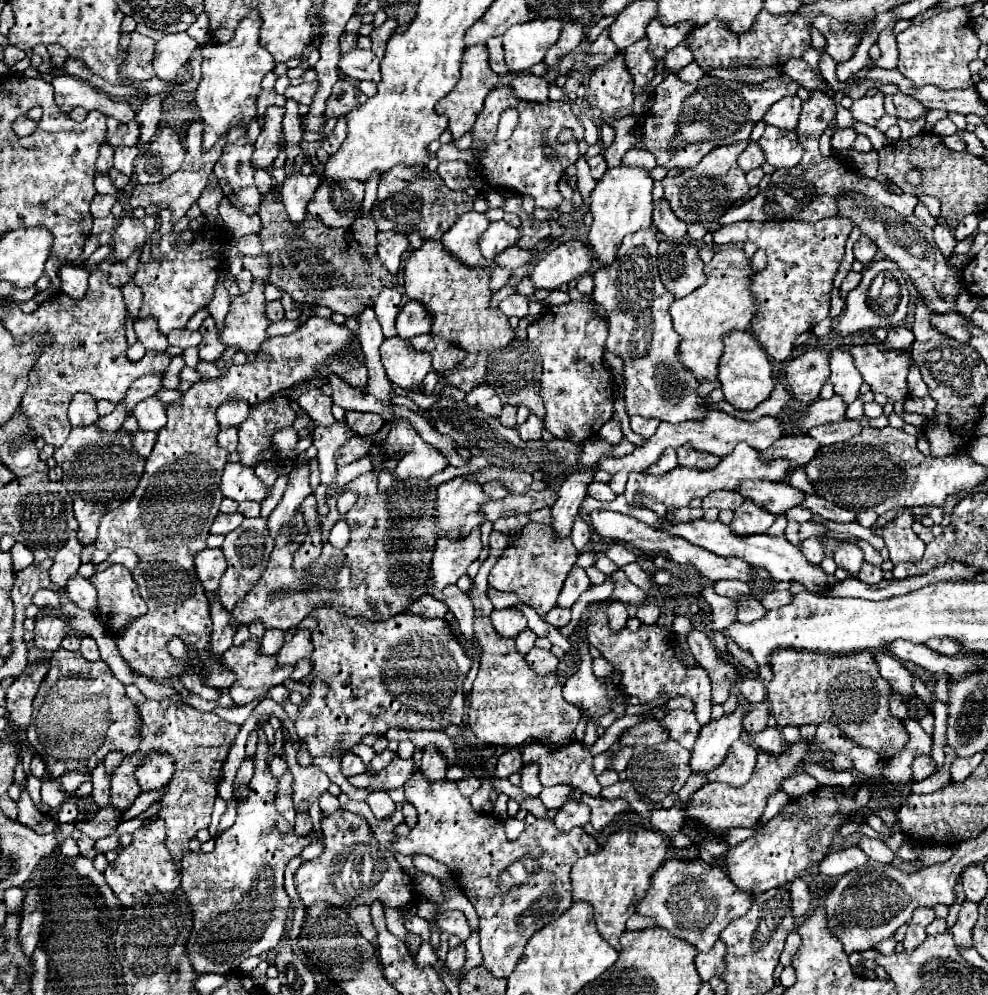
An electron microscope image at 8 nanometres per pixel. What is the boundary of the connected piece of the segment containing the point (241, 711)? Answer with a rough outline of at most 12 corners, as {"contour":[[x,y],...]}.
{"contour":[[258,701],[232,707],[216,707],[214,713],[230,723],[242,723],[256,709]]}

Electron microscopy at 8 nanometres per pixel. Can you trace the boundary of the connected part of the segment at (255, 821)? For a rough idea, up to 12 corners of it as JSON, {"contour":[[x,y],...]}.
{"contour":[[268,745],[212,853],[182,857],[202,973],[272,951],[284,867],[310,837],[276,813]]}

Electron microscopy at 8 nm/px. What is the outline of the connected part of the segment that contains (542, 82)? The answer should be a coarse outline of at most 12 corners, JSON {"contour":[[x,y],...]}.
{"contour":[[532,73],[508,83],[520,101],[548,101],[548,81]]}

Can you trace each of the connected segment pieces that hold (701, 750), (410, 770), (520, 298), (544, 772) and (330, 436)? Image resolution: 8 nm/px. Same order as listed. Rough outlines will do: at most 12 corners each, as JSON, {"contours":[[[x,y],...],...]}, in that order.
{"contours":[[[748,705],[700,729],[690,757],[692,773],[724,763],[742,733]],[[394,757],[376,777],[350,777],[374,791],[402,787],[416,773],[414,759]],[[516,293],[498,307],[506,317],[528,315],[528,297]],[[576,741],[558,751],[530,743],[544,787],[572,783],[590,797],[602,787],[592,755]],[[346,423],[314,429],[320,479],[336,475],[334,451],[354,433]]]}

